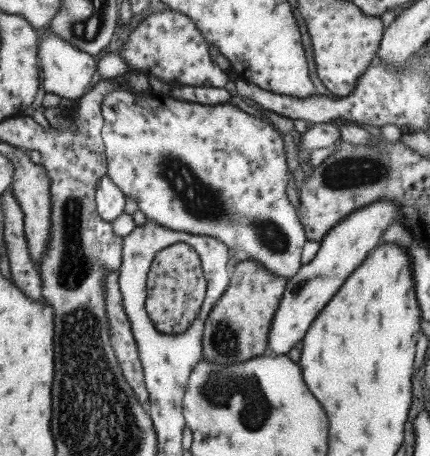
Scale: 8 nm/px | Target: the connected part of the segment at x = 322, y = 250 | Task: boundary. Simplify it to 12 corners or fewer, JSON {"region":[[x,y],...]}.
{"region":[[379,200],[334,224],[286,281],[267,335],[287,355],[397,222]]}

